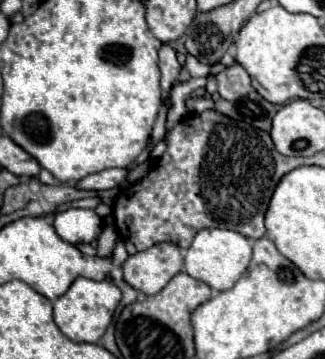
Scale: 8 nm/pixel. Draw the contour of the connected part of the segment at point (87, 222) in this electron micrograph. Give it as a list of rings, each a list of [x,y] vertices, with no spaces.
[[[68,208],[56,214],[56,232],[70,244],[88,244],[102,232],[102,218],[94,210]]]

